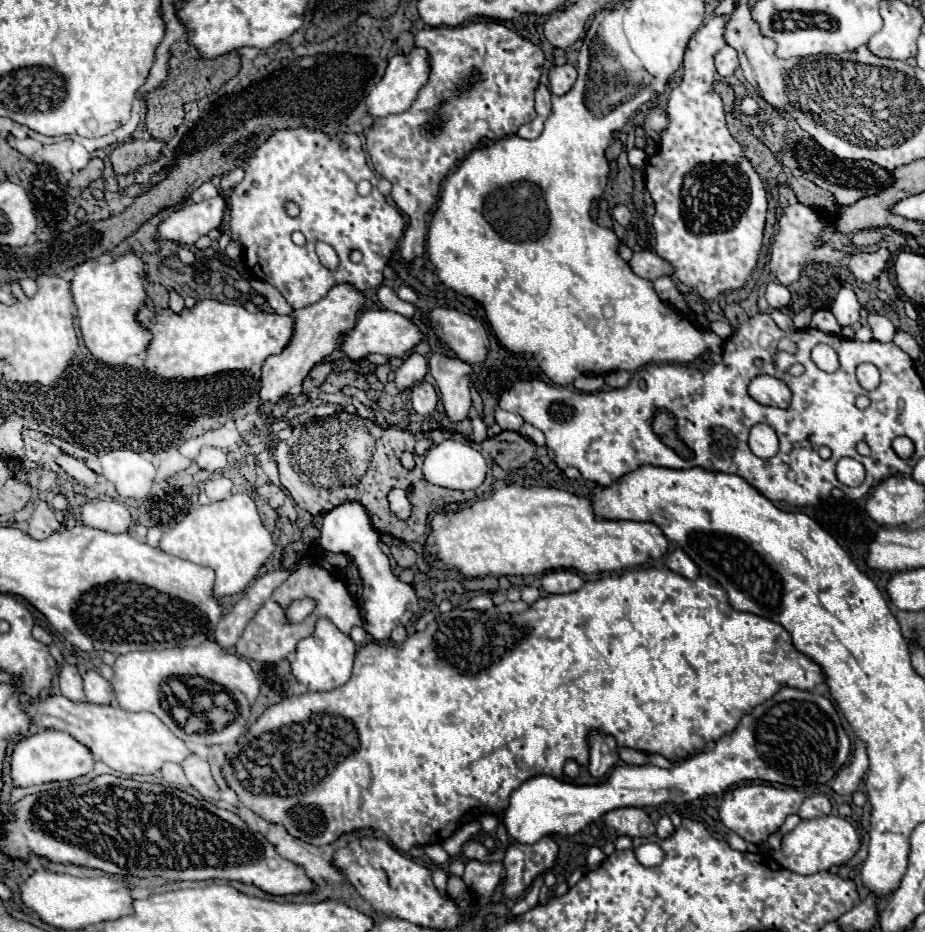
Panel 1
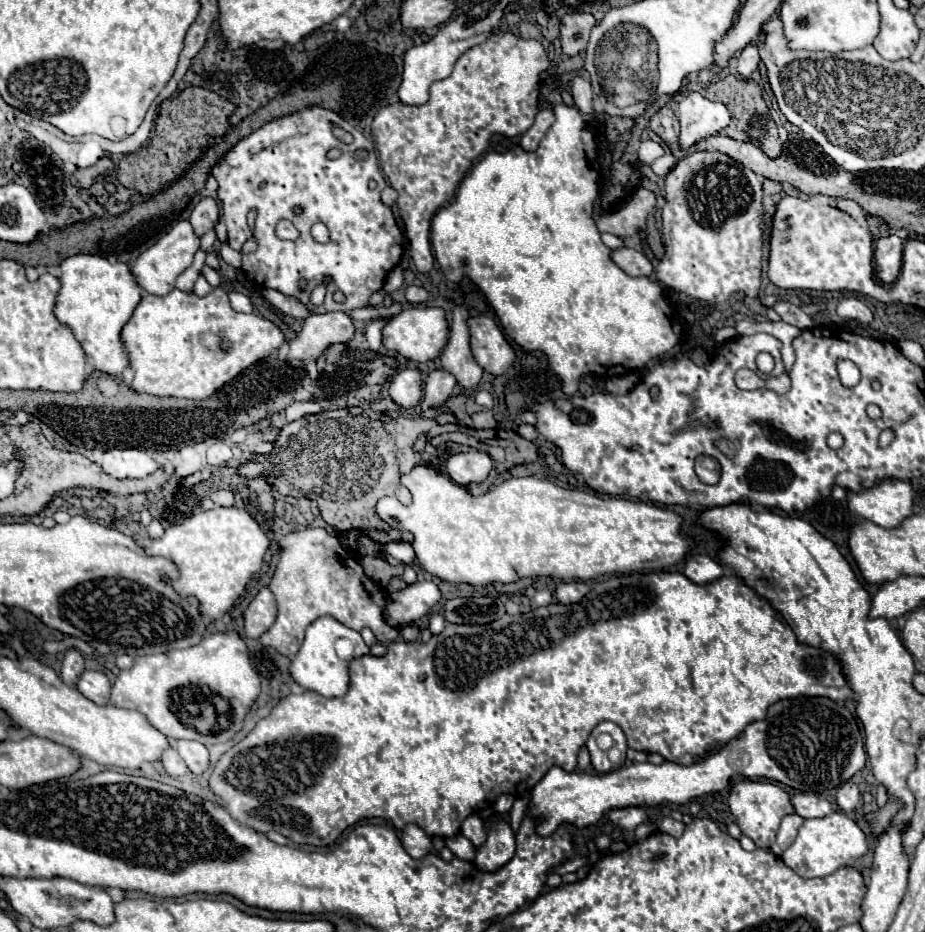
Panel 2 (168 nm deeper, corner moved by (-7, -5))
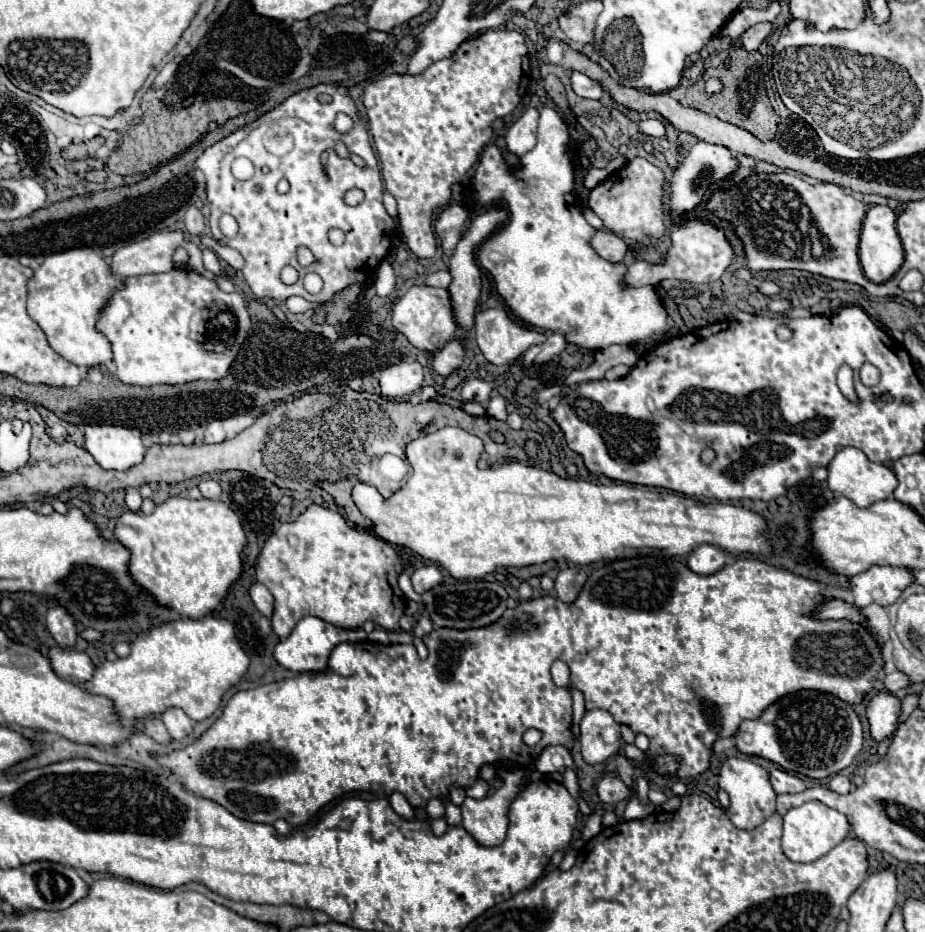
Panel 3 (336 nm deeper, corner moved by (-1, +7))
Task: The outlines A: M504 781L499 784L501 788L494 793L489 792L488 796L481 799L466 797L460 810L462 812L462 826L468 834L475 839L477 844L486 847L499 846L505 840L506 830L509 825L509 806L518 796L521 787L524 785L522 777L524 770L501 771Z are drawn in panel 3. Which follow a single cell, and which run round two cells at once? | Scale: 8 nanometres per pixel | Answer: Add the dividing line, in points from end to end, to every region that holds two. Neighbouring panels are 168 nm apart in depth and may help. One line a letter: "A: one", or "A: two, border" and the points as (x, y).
A: one

